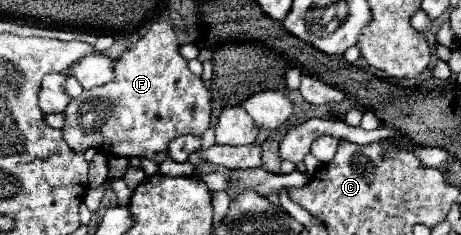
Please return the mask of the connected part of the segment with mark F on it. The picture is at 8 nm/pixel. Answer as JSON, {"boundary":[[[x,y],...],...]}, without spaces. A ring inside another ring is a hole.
{"boundary":[[[155,22],[149,32],[139,38],[135,44],[127,46],[117,60],[113,60],[113,80],[105,86],[97,86],[91,90],[83,90],[79,98],[73,98],[69,108],[65,108],[65,126],[63,136],[65,142],[75,148],[75,152],[85,152],[87,148],[95,148],[107,156],[125,156],[125,158],[149,158],[161,164],[167,158],[169,140],[191,134],[203,136],[209,128],[211,116],[211,94],[205,88],[203,80],[195,76],[187,60],[179,54],[179,40],[171,24]]]}

